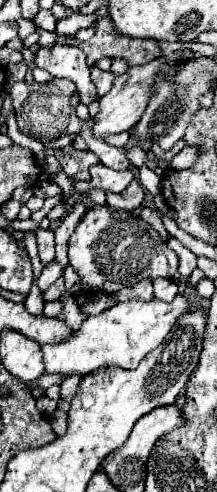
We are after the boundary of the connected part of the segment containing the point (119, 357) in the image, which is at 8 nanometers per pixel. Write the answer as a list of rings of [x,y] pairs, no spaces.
[[[179,294],[171,304],[157,298],[149,302],[143,300],[119,302],[97,316],[87,316],[81,328],[67,340],[41,346],[45,372],[67,378],[71,374],[87,376],[107,366],[121,366],[121,368],[137,366],[141,358],[145,358],[151,350],[155,350],[165,340],[171,326],[187,310],[191,310],[191,300],[185,294]]]

